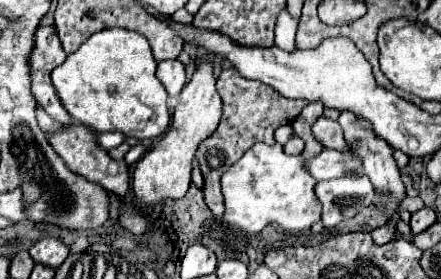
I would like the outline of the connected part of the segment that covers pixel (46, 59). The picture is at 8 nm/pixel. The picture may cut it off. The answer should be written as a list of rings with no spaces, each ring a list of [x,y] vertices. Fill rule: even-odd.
[[[39,25],[35,33],[35,49],[31,53],[31,81],[33,81],[31,89],[37,103],[41,103],[47,109],[47,113],[61,125],[71,123],[71,117],[65,111],[61,99],[57,97],[57,91],[51,83],[51,71],[57,65],[61,65],[65,57],[67,53],[61,47],[55,27]]]

